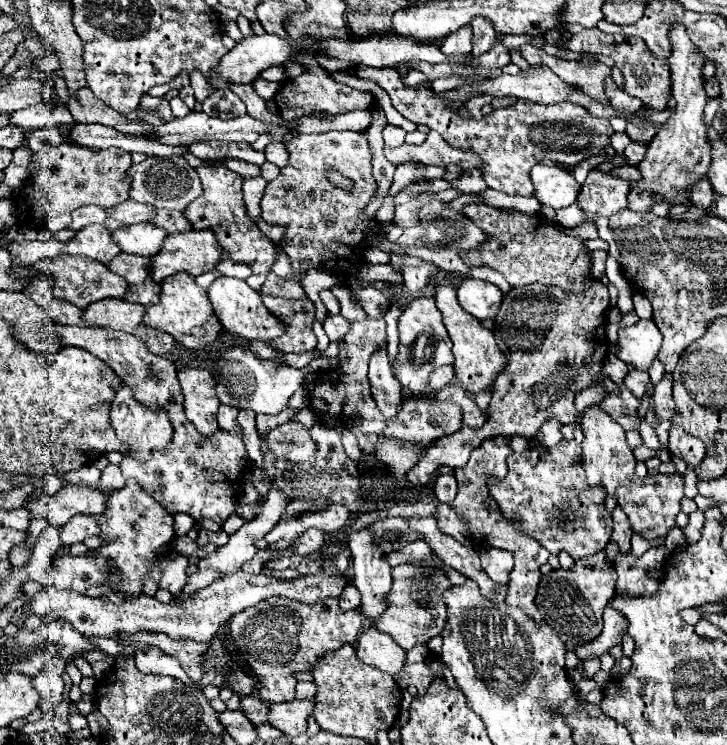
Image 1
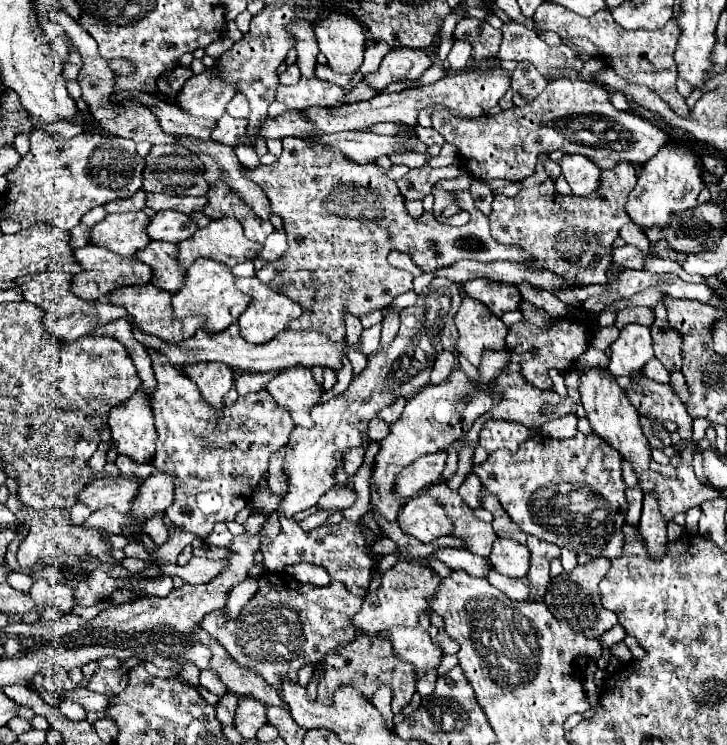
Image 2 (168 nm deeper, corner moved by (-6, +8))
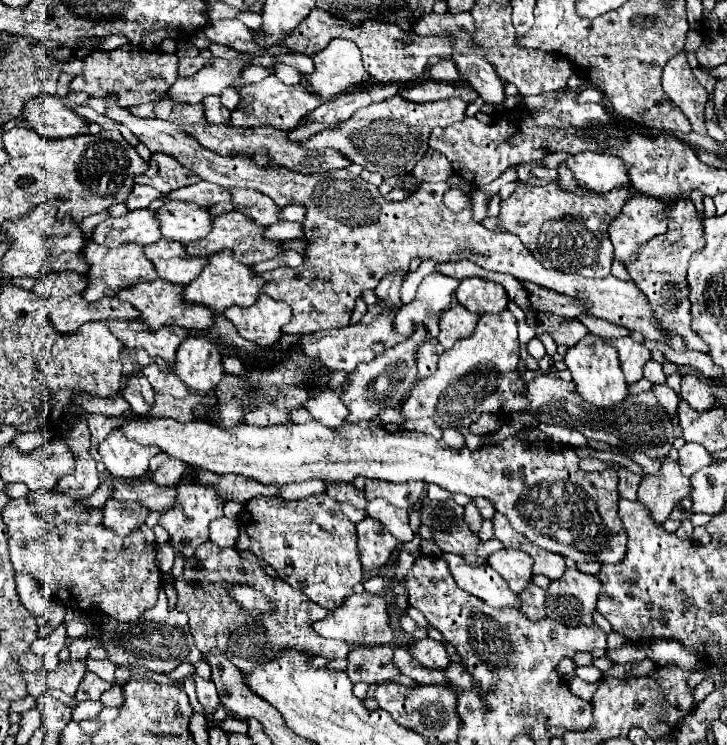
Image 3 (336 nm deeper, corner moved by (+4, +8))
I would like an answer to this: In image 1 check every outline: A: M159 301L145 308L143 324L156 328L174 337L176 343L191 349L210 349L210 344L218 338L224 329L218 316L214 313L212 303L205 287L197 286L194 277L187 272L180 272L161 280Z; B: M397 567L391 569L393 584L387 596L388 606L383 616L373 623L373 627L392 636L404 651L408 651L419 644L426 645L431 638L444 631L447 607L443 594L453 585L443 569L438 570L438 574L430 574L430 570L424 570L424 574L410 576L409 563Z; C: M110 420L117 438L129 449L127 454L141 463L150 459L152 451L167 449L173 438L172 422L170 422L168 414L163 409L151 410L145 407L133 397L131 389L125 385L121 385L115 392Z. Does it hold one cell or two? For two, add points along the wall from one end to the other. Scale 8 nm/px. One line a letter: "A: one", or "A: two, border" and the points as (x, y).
A: one
B: one
C: one

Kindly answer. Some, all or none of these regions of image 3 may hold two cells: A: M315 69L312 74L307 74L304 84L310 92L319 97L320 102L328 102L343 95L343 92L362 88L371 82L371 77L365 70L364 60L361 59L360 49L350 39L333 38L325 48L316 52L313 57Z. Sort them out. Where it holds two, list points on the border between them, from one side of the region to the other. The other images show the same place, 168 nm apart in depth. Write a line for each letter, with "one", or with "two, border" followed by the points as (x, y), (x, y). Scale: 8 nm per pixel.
A: one

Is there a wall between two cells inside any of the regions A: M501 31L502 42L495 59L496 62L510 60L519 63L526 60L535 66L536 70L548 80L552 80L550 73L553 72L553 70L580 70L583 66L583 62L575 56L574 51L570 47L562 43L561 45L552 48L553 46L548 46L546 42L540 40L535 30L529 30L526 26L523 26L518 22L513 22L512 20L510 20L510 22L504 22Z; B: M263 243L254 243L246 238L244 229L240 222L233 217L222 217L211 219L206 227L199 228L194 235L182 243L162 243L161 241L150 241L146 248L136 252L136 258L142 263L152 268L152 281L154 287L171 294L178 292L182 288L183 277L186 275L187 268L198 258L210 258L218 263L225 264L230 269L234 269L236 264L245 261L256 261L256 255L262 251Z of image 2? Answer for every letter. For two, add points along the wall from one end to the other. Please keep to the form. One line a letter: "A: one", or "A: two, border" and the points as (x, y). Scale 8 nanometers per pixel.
A: one
B: two, border (178, 244), (177, 262), (185, 270)

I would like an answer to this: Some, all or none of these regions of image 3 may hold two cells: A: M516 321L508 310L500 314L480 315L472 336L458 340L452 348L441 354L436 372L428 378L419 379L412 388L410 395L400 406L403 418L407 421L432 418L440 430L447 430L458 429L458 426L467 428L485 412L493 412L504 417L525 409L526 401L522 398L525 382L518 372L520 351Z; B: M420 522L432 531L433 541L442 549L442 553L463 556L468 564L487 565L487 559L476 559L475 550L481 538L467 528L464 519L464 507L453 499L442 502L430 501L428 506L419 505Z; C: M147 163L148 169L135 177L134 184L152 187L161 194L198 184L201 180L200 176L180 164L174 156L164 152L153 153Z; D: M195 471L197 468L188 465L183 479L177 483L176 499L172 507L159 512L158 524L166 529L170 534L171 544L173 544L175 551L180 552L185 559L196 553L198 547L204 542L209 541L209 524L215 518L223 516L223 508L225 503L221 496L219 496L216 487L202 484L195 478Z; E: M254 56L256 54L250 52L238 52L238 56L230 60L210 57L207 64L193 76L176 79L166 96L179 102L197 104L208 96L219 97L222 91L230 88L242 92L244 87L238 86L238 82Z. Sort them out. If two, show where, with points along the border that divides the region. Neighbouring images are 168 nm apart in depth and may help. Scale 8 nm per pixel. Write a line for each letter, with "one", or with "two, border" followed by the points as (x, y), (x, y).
A: one
B: one
C: one
D: one
E: one

